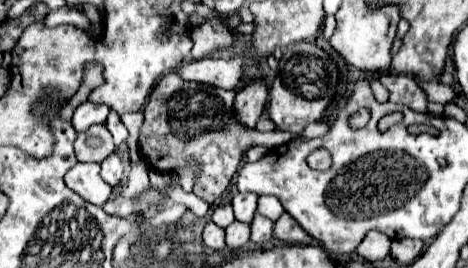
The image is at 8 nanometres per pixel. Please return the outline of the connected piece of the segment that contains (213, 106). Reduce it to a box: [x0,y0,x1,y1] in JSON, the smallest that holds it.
[140,72,296,204]

